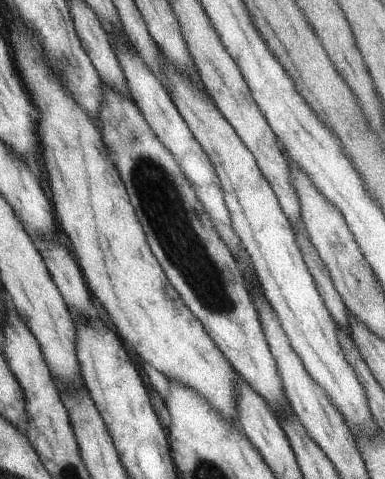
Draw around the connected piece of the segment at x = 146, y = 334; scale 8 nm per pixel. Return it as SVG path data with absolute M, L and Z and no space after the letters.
M14 6L6 8L4 10L6 14L6 25L12 26L10 28L10 40L14 44L14 54L15 54L15 66L26 86L28 92L31 94L31 98L37 111L39 112L39 121L37 122L37 134L44 150L42 154L44 155L44 162L46 170L49 174L50 188L52 190L52 204L54 204L54 212L58 217L58 222L62 226L62 230L66 233L66 236L72 242L72 250L76 254L77 263L81 268L83 277L87 287L92 290L92 294L102 302L102 306L106 308L108 316L112 318L114 326L116 326L116 332L120 334L120 338L124 340L126 348L130 348L132 352L138 354L140 360L148 362L150 366L154 366L158 372L162 372L168 380L170 381L180 381L183 385L189 386L193 391L200 393L203 396L203 399L206 399L209 402L209 405L212 405L227 421L235 422L237 411L237 390L236 390L236 372L231 367L231 364L226 360L226 357L222 354L222 351L216 346L216 343L210 338L210 335L206 332L206 329L202 326L202 323L192 314L192 311L184 304L180 293L171 285L171 282L166 278L164 274L164 269L160 266L158 259L152 254L150 246L148 246L148 241L140 224L139 218L136 216L135 208L131 204L129 199L129 194L125 189L124 183L122 182L121 176L115 167L114 161L111 158L109 152L105 149L105 143L101 135L101 127L99 127L95 120L86 112L83 111L83 108L76 102L73 101L73 98L67 93L67 88L58 80L58 77L55 77L51 66L49 65L49 60L47 56L43 53L43 46L39 45L39 40L35 37L34 33L31 33L31 30L23 25L23 22L19 20L19 16L14 12Z

